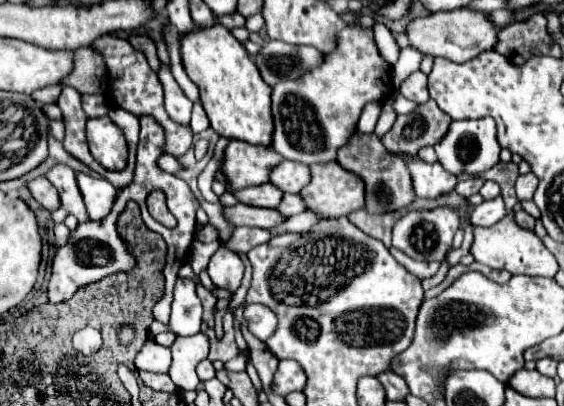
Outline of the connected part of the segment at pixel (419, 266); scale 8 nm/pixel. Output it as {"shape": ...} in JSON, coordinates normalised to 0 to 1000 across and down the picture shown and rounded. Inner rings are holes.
{"shape":[[[691,608],[691,623],[699,628],[699,638],[702,638],[706,648],[713,648],[727,672],[741,677],[745,687],[755,687],[755,682],[770,677],[770,672],[777,667],[777,658],[780,658],[777,643],[741,643],[741,638],[723,633],[720,623],[713,623],[713,618],[702,613],[702,608]]]}

